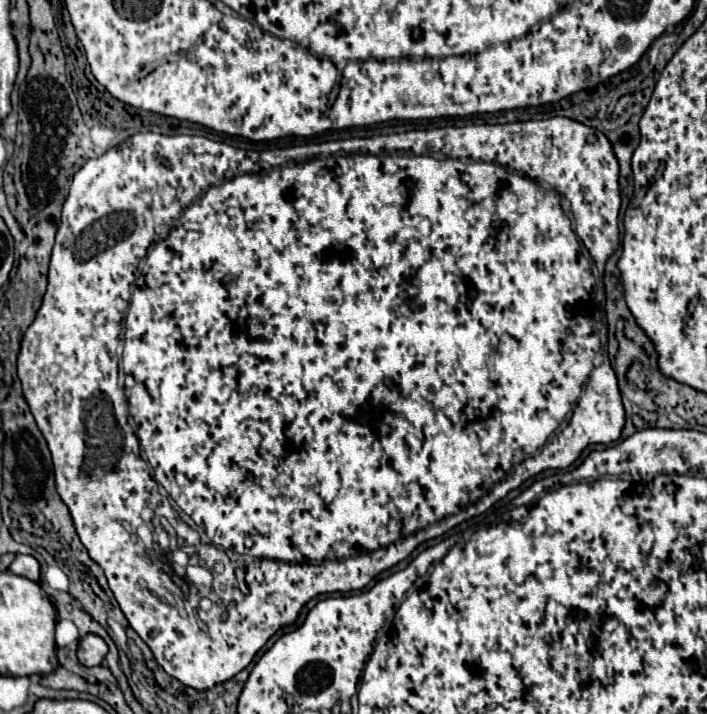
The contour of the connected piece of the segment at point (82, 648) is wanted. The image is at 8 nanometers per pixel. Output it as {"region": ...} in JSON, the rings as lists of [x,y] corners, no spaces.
{"region":[[[91,633],[91,635],[81,637],[79,647],[77,647],[77,659],[81,661],[81,665],[85,667],[101,665],[105,655],[107,655],[107,643],[99,635]]]}

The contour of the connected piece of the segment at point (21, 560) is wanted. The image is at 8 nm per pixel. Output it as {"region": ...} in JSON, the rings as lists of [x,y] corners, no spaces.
{"region":[[[17,555],[15,561],[11,563],[9,571],[15,575],[21,575],[21,577],[27,577],[31,581],[39,581],[39,563],[31,555]]]}

